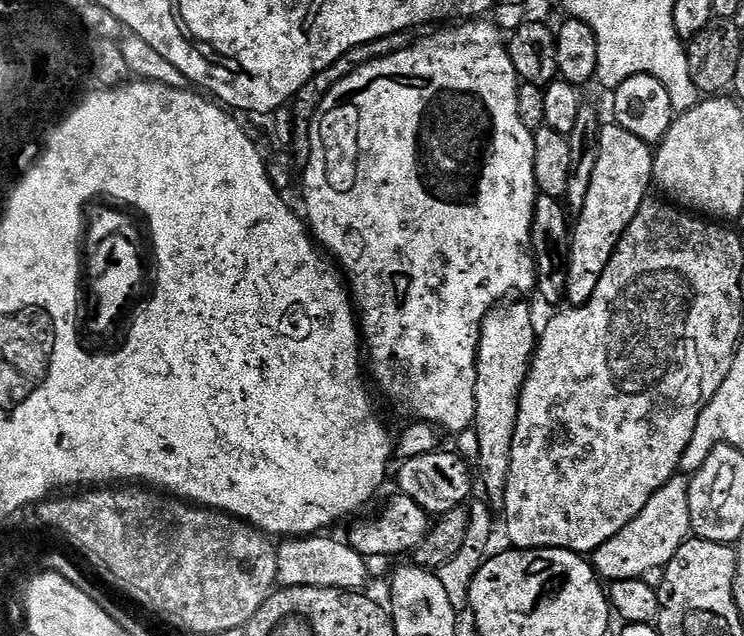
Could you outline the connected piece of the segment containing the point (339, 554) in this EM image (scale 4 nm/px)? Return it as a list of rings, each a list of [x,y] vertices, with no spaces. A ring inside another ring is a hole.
[[[328,534],[288,538],[276,548],[276,584],[281,588],[314,586],[315,588],[363,589],[368,580],[365,557],[359,556],[343,539],[331,540]]]

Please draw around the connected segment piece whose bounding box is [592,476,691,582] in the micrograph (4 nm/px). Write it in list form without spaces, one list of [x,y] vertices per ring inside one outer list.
[[[674,476],[668,480],[663,487],[647,500],[643,510],[639,512],[622,530],[612,539],[608,539],[602,546],[596,548],[592,554],[592,565],[596,574],[605,581],[624,581],[634,580],[647,575],[654,569],[663,569],[675,554],[677,548],[687,540],[691,533],[691,524],[689,522],[689,500],[687,481],[679,476]]]

